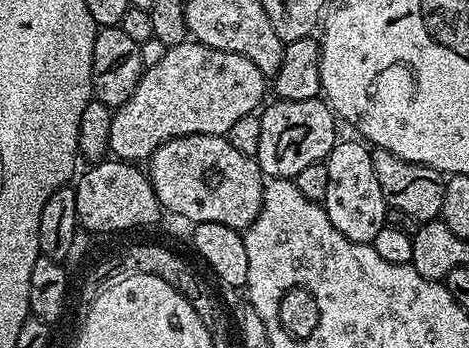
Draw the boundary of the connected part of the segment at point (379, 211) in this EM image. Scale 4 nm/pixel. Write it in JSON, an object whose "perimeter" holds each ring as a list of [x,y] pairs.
{"perimeter":[[[338,140],[324,163],[327,167],[327,195],[323,202],[327,219],[342,235],[347,235],[355,243],[370,244],[386,225],[387,206],[383,187],[375,175],[375,163],[370,146],[364,140]]]}

